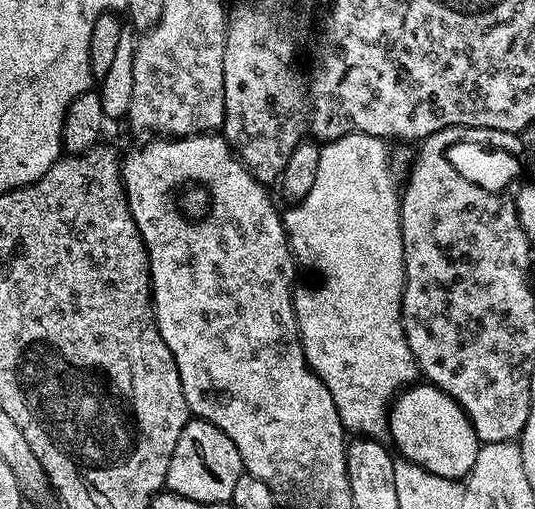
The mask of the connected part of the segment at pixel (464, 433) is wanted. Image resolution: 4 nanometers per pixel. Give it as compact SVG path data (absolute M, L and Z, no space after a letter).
M414 384L405 387L389 407L389 428L388 437L393 437L397 445L396 453L406 462L414 462L427 472L444 478L464 479L472 470L475 464L476 454L479 452L482 443L477 440L477 433L471 424L471 420L465 415L465 409L451 396L447 396L437 386L428 384Z

